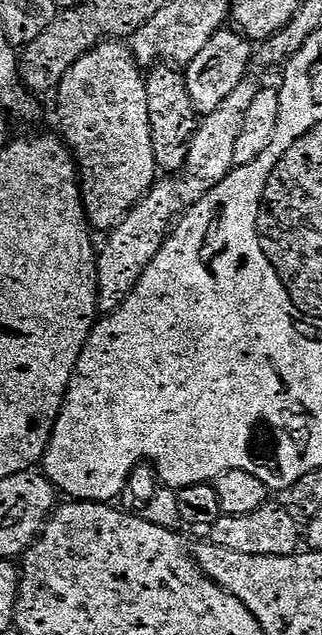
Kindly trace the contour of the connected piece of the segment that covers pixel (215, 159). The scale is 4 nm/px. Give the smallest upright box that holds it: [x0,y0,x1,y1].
[181,77,261,200]

